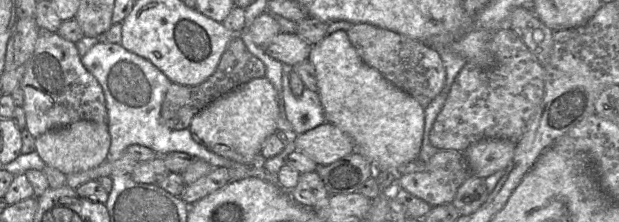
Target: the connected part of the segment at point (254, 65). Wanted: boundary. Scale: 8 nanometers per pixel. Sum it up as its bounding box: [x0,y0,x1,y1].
[160,36,266,130]

